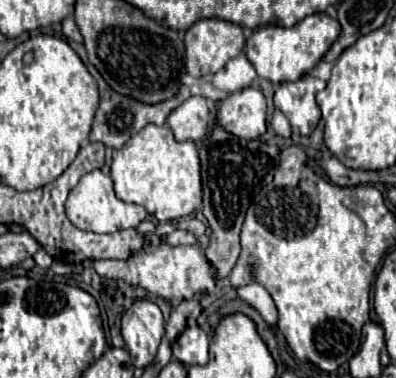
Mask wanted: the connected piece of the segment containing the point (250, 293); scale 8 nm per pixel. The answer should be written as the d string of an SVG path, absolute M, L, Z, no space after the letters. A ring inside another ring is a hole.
M251 281L243 287L237 287L237 295L241 299L245 299L249 305L253 305L261 315L263 319L269 323L269 325L275 325L277 323L277 309L275 309L275 303L271 299L271 295L267 293L267 289L263 289L257 281Z

